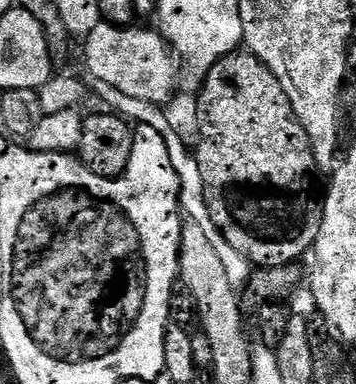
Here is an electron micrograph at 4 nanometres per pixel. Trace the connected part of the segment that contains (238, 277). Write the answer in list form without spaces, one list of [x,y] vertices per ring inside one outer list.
[[[94,81],[92,85],[92,93],[103,101],[103,106],[109,107],[113,112],[119,115],[131,115],[130,113],[139,113],[141,120],[145,124],[156,127],[156,131],[160,131],[160,135],[164,135],[164,143],[168,147],[168,159],[172,159],[172,167],[178,176],[180,183],[181,208],[184,210],[185,216],[189,220],[195,221],[202,230],[204,230],[207,239],[211,241],[214,249],[220,254],[220,259],[224,263],[224,271],[228,271],[228,279],[236,287],[242,287],[249,282],[252,276],[252,266],[250,262],[245,261],[238,252],[236,247],[232,247],[232,243],[228,243],[228,239],[224,239],[224,235],[216,227],[216,223],[212,223],[212,215],[206,206],[204,199],[204,179],[200,179],[200,167],[198,166],[198,158],[180,139],[180,135],[176,135],[172,131],[172,127],[168,127],[168,119],[165,112],[159,106],[148,103],[144,99],[132,99],[128,95],[124,95],[120,91],[116,91],[116,87],[108,87],[108,83],[103,81]]]

